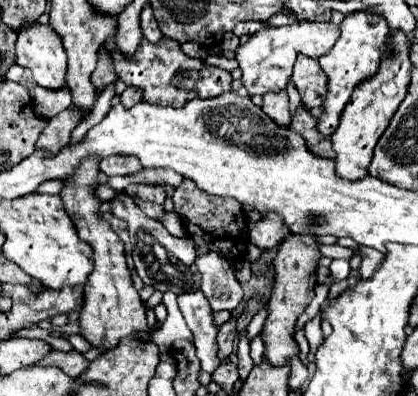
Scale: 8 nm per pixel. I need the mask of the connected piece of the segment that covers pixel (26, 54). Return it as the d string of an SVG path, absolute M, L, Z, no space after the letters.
M46 23L22 25L18 29L16 61L32 71L38 85L46 89L60 89L66 85L66 51L58 33Z

